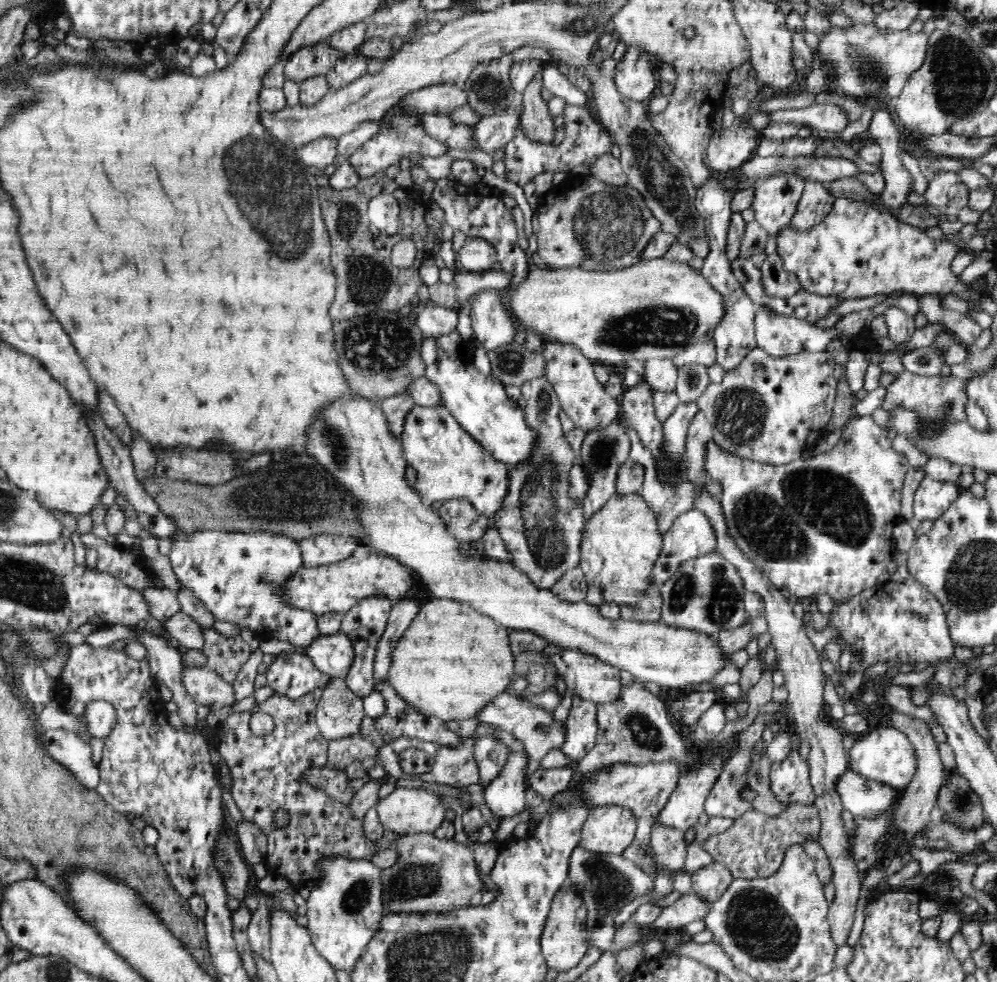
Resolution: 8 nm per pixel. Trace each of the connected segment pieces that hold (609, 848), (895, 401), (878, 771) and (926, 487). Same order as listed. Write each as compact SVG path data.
M602 805L594 807L589 811L588 816L580 832L580 842L584 848L604 854L622 855L635 839L637 820L630 809L622 805Z
M902 371L886 389L886 396L882 400L882 407L888 409L904 405L908 411L914 411L920 424L926 425L924 432L936 435L945 425L968 420L966 405L970 402L965 390L965 382L954 375L941 377L941 375L916 375L910 371Z
M888 726L868 731L852 743L847 753L847 769L868 780L892 785L895 789L905 788L912 780L917 768L917 755L910 739L900 729Z
M925 474L915 491L913 518L935 522L948 510L960 493L961 489L957 484L941 483Z

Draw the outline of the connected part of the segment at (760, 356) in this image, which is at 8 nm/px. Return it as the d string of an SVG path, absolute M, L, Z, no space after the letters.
M756 346L735 369L725 374L720 384L710 382L696 403L711 425L712 440L720 448L757 463L784 465L800 459L804 450L811 450L817 441L830 434L827 427L832 420L838 386L833 370L826 350L775 357Z

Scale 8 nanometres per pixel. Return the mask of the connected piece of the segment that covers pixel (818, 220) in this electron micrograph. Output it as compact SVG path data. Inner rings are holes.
M806 180L796 214L792 218L790 230L810 231L812 226L821 224L832 211L837 198L831 193L828 181Z

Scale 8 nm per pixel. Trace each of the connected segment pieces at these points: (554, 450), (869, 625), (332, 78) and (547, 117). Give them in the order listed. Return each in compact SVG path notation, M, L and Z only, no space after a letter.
M547 377L526 381L521 386L521 395L526 400L524 421L536 434L535 448L532 448L527 460L508 466L508 492L504 496L502 508L491 519L491 525L498 529L510 555L510 562L520 571L524 571L538 588L551 589L564 573L580 567L581 563L581 536L585 526L583 503L569 495L569 472L578 460L568 442L567 434L562 431L559 418L561 406Z
M912 576L902 583L892 581L877 582L872 587L864 589L864 592L851 596L846 604L838 606L832 612L830 624L852 646L854 656L862 654L864 668L870 666L872 662L888 662L888 660L932 662L932 660L940 661L940 658L948 658L948 656L954 655L955 644L950 638L948 620L942 605L932 593L928 592L924 585L920 584Z
M357 48L350 53L342 53L338 62L326 73L326 80L331 89L341 89L353 80L368 75L368 56L359 53Z
M542 70L533 76L532 82L526 87L523 93L523 113L521 114L521 130L522 133L530 139L530 141L537 141L537 143L553 144L554 140L560 140L559 129L554 125L553 117L548 112L548 105L546 100L540 95L542 90Z

